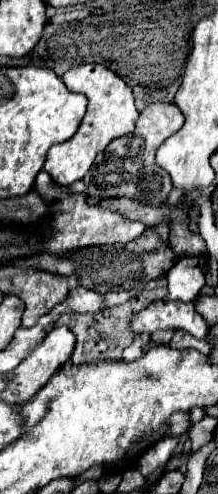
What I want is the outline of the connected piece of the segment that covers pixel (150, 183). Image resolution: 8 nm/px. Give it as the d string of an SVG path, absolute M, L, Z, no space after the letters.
M164 102L148 104L140 112L140 118L136 120L136 130L132 134L120 136L118 140L112 140L106 146L106 150L102 150L96 156L92 170L86 174L86 178L82 178L82 182L76 182L72 186L60 186L60 184L54 184L54 186L70 190L72 194L92 196L92 194L104 194L104 190L110 186L138 184L140 202L148 204L148 206L160 206L160 204L164 204L168 192L172 190L172 182L170 182L170 176L160 166L156 166L154 152L168 136L172 136L176 130L180 130L182 124L184 124L184 116L174 104L164 104Z

